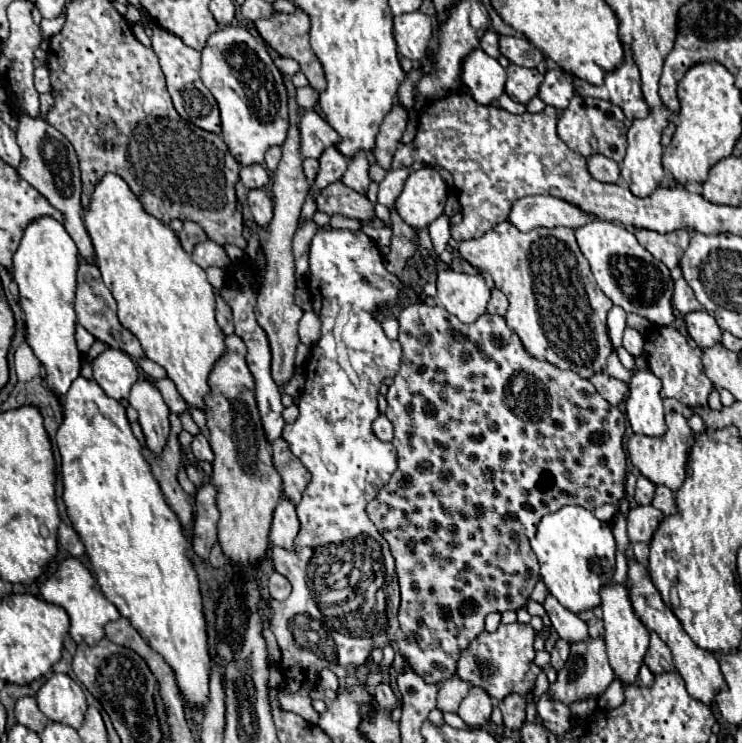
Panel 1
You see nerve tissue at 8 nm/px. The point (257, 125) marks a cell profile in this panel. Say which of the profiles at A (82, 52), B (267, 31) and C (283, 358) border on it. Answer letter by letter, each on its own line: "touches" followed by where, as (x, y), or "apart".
A: touches (229, 150)
B: touches (263, 42)
C: touches (288, 109)

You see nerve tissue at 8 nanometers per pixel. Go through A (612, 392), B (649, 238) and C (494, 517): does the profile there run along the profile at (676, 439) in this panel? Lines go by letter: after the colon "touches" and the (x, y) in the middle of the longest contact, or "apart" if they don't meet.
A: apart
B: apart
C: touches (626, 452)

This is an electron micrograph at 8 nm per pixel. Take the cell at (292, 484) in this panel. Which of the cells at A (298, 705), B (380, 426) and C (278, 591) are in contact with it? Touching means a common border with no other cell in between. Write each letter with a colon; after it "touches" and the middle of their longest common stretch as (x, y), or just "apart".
A: touches (301, 463)
B: apart
C: apart

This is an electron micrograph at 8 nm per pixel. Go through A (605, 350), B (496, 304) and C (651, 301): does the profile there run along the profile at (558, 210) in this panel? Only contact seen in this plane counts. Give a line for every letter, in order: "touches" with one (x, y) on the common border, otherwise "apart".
A: touches (538, 226)
B: apart
C: touches (584, 224)

